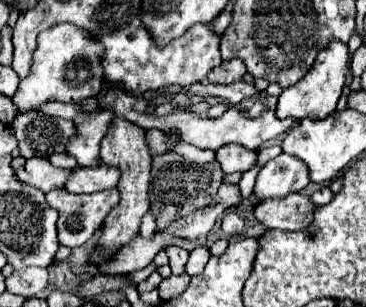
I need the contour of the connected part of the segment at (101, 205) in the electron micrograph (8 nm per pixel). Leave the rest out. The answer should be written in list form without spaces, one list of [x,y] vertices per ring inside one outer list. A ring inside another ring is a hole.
[[[59,188],[59,190],[51,190],[49,194],[45,194],[45,200],[47,204],[51,204],[51,208],[59,212],[59,218],[57,218],[59,244],[67,248],[77,248],[77,246],[83,246],[101,228],[109,210],[117,206],[119,192],[117,188],[111,188],[111,190],[93,192],[93,194],[69,194],[67,190]]]

